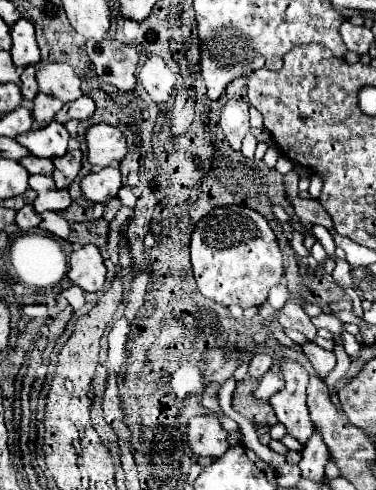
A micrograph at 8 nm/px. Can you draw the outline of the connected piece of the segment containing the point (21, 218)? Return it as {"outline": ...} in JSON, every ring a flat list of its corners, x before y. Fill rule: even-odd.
{"outline":[[26,204,22,210,18,210,18,214,16,214,16,224,18,224,18,228,20,230,32,230,32,228,36,228,38,224,40,224,40,214,34,210,34,206,32,204]]}

